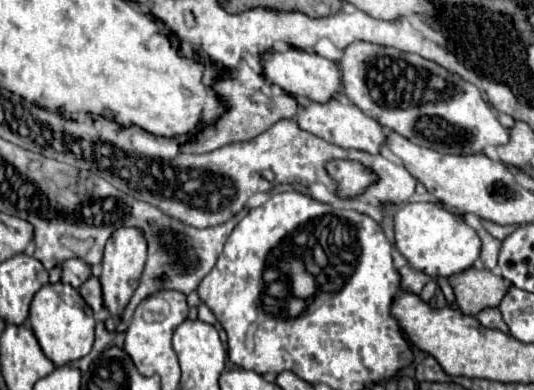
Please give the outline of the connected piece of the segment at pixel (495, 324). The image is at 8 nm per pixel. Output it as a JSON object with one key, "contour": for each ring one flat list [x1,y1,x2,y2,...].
{"contour":[[484,308,482,312,478,312,478,322,486,328,494,328,494,330,500,330,504,334,508,334,508,326,506,322,502,320,502,314,498,308]]}

